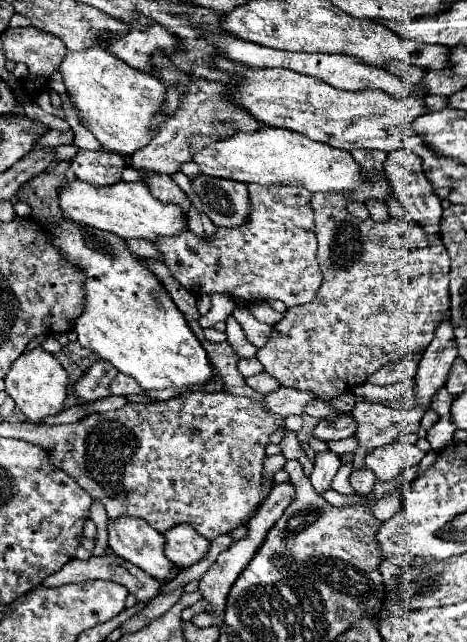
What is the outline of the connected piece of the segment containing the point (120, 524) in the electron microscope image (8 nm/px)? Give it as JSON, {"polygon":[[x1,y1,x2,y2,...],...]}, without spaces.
{"polygon":[[138,517,110,519,108,545,118,557,138,565,156,579,166,579,170,575,172,563,164,555,164,537]]}

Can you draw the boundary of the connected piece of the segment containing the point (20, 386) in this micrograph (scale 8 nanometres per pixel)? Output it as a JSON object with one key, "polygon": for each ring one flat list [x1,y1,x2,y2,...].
{"polygon":[[36,347,32,351,22,353,10,367,10,371,4,377,8,395,16,401,16,405,22,409,26,419,30,423,42,423,42,419,52,417,62,411,64,399,66,399,66,383,68,373,62,369,62,365,54,359,52,353,44,351,42,347]]}

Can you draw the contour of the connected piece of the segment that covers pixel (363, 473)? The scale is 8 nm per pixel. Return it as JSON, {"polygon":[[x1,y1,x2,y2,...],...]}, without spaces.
{"polygon":[[354,469,350,475,350,485,358,495,370,493,370,489,374,489,374,483,376,483,376,475,370,469]]}

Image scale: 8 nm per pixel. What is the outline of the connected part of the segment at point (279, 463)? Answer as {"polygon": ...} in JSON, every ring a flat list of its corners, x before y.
{"polygon":[[272,455,272,457,268,457,266,463,264,463,264,481,270,483,272,473,276,473,278,469,282,469,284,463,286,463,286,457,284,455]]}

